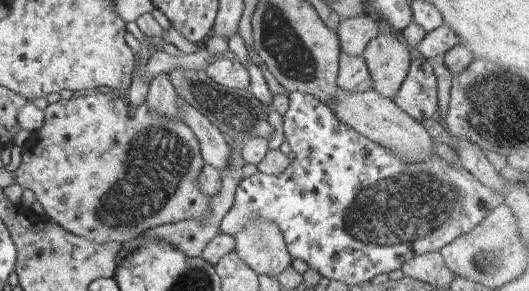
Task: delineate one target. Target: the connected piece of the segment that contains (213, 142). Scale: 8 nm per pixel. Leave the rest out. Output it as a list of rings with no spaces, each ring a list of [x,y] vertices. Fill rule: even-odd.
[[[179,98],[179,114],[182,122],[186,123],[198,139],[202,158],[205,164],[215,166],[220,172],[229,165],[231,148],[226,142],[224,133],[212,124],[210,120],[192,107],[182,98]]]

